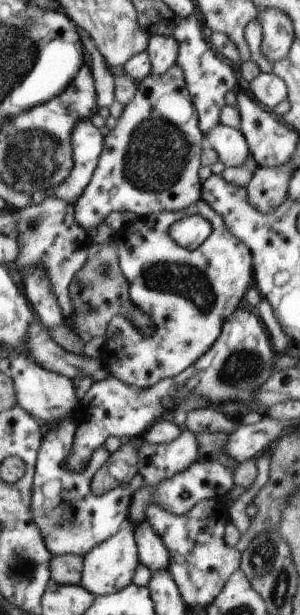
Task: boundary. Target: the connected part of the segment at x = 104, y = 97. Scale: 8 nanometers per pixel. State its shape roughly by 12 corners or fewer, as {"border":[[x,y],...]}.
{"border":[[76,27],[90,57],[96,105],[114,101],[114,73],[90,37]]}

